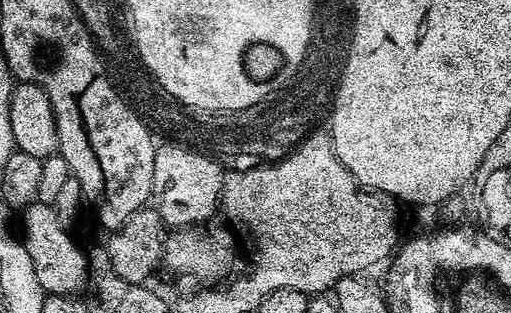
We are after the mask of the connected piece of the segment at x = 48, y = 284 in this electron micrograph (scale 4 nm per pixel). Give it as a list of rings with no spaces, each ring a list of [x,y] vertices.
[[[33,201],[21,211],[22,222],[26,225],[24,245],[32,260],[32,268],[36,268],[36,280],[40,280],[43,291],[50,294],[78,296],[87,289],[92,275],[88,265],[88,254],[74,243],[74,238],[65,230],[63,219],[49,202]]]

